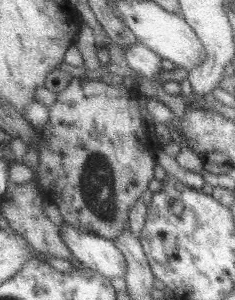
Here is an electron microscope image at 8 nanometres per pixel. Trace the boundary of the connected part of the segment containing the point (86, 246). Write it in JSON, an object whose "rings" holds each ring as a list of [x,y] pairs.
{"rings":[[[65,221],[59,232],[68,250],[82,265],[100,272],[110,280],[116,276],[125,278],[128,264],[113,240],[96,234],[85,234]]]}

